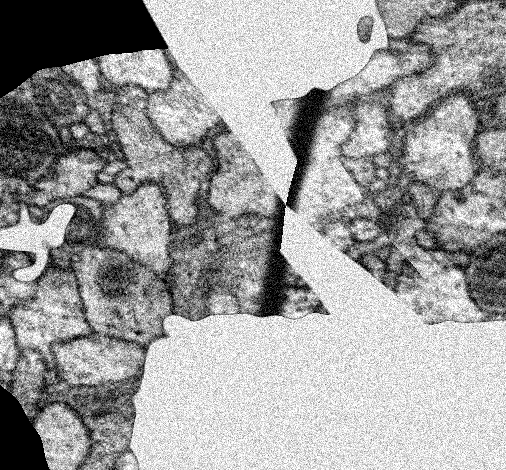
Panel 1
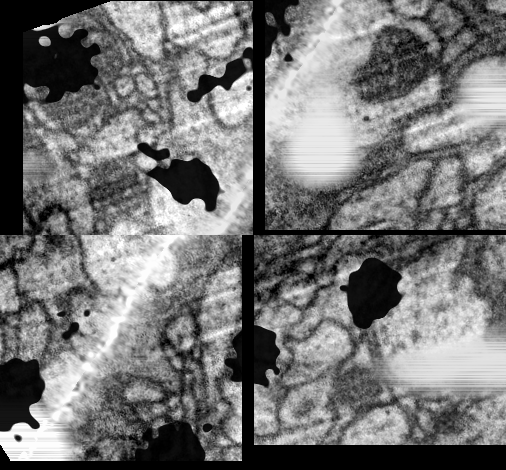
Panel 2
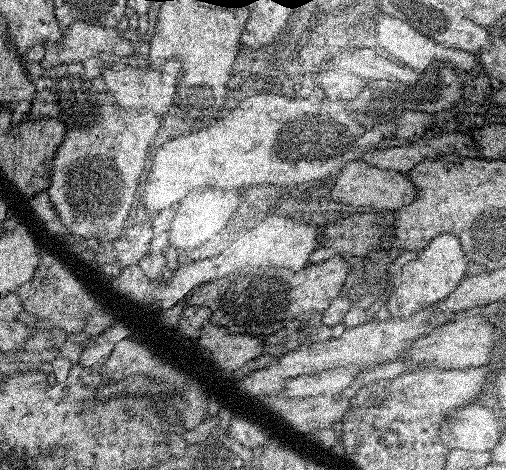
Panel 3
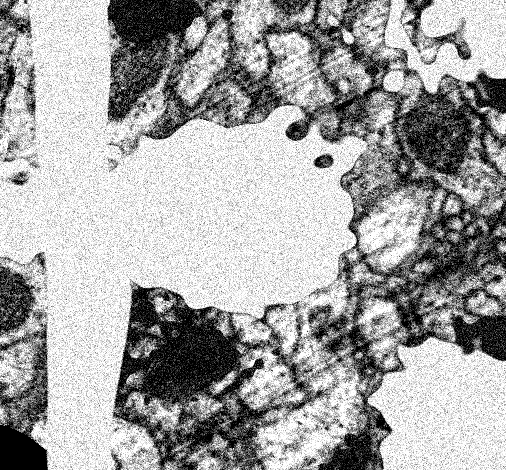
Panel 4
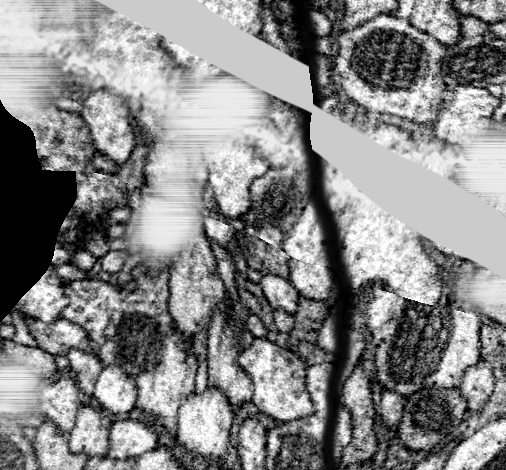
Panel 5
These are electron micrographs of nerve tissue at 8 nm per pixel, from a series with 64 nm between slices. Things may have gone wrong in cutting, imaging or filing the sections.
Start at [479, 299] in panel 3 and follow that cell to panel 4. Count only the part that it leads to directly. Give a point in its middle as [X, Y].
[333, 1]

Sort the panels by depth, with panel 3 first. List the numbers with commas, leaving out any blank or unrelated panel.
3, 5, 4, 1, 2

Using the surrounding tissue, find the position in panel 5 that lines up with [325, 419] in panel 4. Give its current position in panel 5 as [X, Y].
[130, 27]

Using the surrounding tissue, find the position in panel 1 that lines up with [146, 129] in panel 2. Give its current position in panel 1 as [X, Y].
[105, 168]

